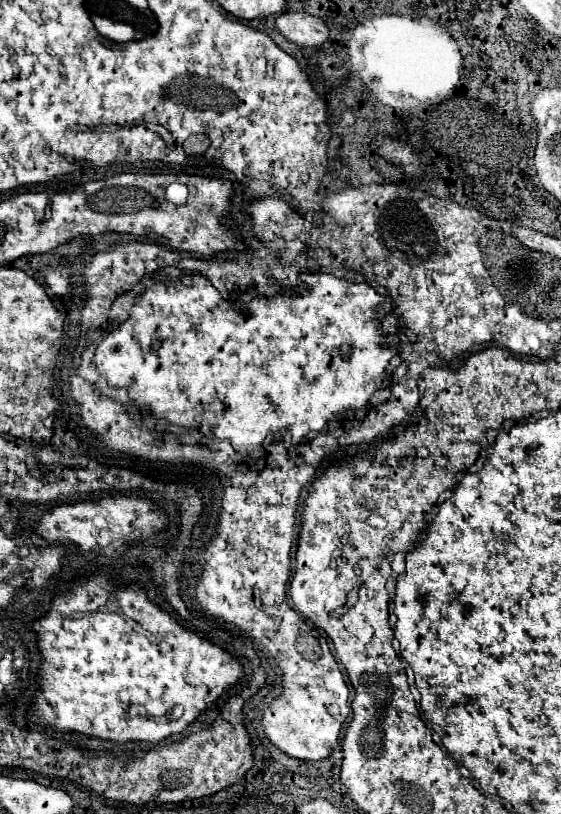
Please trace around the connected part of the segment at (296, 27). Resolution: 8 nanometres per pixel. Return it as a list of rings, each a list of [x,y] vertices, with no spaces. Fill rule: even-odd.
[[[286,12],[276,18],[276,26],[284,38],[300,46],[320,46],[328,38],[328,26],[322,18],[306,12]]]

